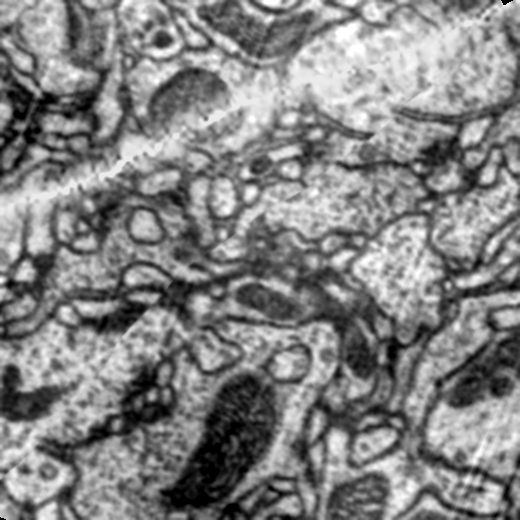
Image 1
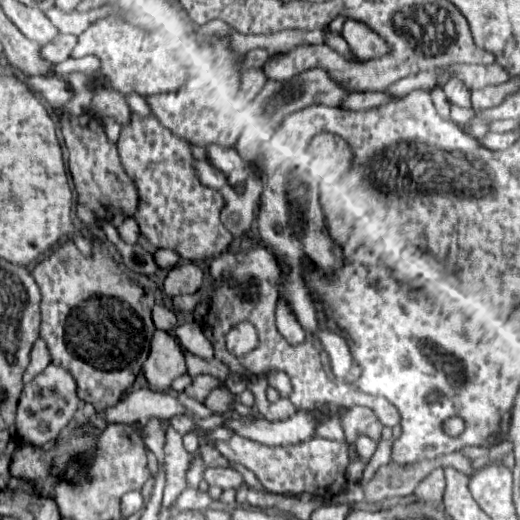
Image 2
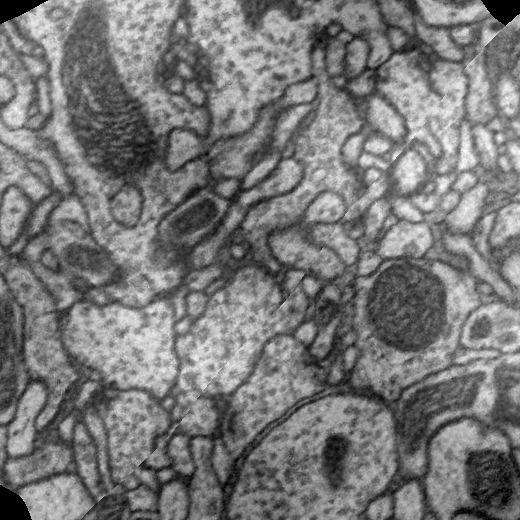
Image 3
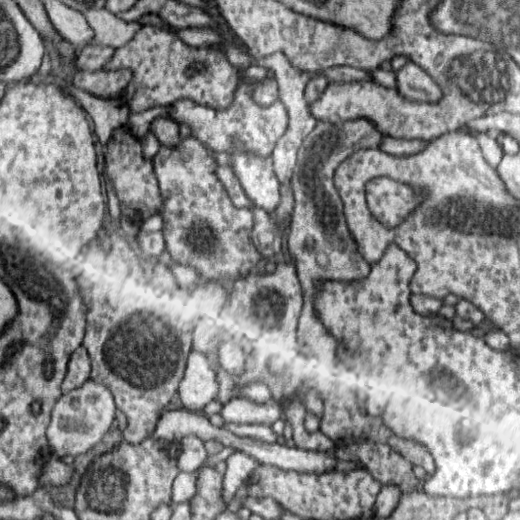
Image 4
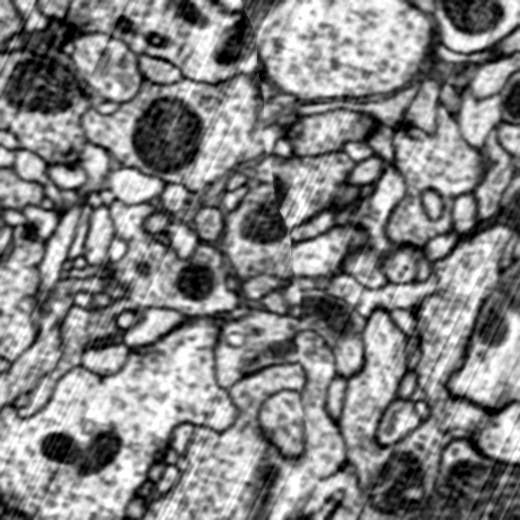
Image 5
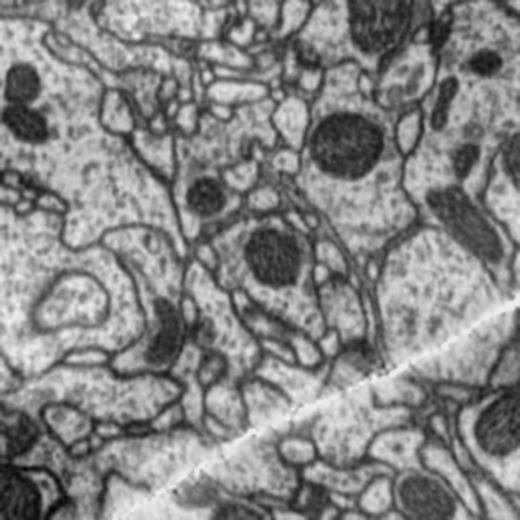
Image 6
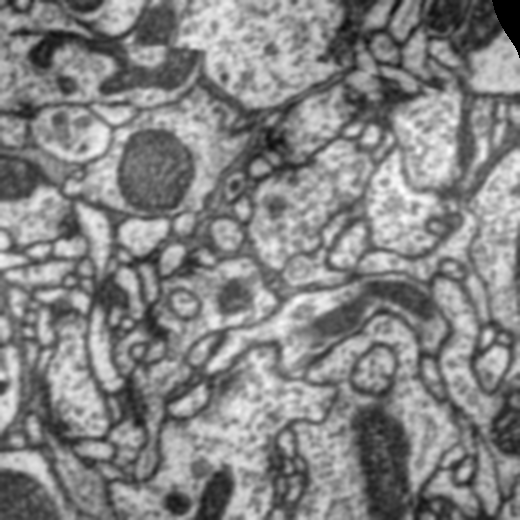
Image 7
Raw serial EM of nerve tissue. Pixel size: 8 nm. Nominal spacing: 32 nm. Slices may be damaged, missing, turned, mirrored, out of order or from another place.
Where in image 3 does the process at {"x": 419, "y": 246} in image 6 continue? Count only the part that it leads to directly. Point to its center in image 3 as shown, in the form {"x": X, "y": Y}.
{"x": 303, "y": 487}

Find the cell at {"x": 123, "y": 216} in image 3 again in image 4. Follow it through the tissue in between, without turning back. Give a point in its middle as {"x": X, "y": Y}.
{"x": 391, "y": 201}

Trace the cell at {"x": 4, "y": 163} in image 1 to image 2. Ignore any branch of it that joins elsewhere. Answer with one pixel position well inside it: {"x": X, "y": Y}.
{"x": 226, "y": 479}

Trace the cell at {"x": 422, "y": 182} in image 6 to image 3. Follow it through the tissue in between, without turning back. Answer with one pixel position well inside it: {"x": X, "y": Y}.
{"x": 519, "y": 392}

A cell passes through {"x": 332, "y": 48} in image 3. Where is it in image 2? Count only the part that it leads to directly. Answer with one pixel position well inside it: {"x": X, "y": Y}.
{"x": 358, "y": 421}

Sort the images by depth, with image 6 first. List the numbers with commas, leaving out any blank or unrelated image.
6, 5, 4, 7, 2, 1, 3

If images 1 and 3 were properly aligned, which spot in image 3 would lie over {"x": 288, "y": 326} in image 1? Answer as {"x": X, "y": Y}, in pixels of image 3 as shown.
{"x": 158, "y": 222}

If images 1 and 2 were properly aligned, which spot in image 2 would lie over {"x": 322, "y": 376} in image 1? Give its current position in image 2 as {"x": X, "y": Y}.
{"x": 327, "y": 115}

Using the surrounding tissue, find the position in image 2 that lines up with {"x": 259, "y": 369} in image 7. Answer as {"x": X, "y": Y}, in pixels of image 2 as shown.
{"x": 322, "y": 282}

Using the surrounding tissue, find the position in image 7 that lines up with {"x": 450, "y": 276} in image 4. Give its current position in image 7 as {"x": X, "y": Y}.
{"x": 321, "y": 457}

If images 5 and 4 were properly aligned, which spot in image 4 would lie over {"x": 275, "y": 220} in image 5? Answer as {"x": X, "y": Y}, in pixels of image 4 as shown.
{"x": 199, "y": 230}

